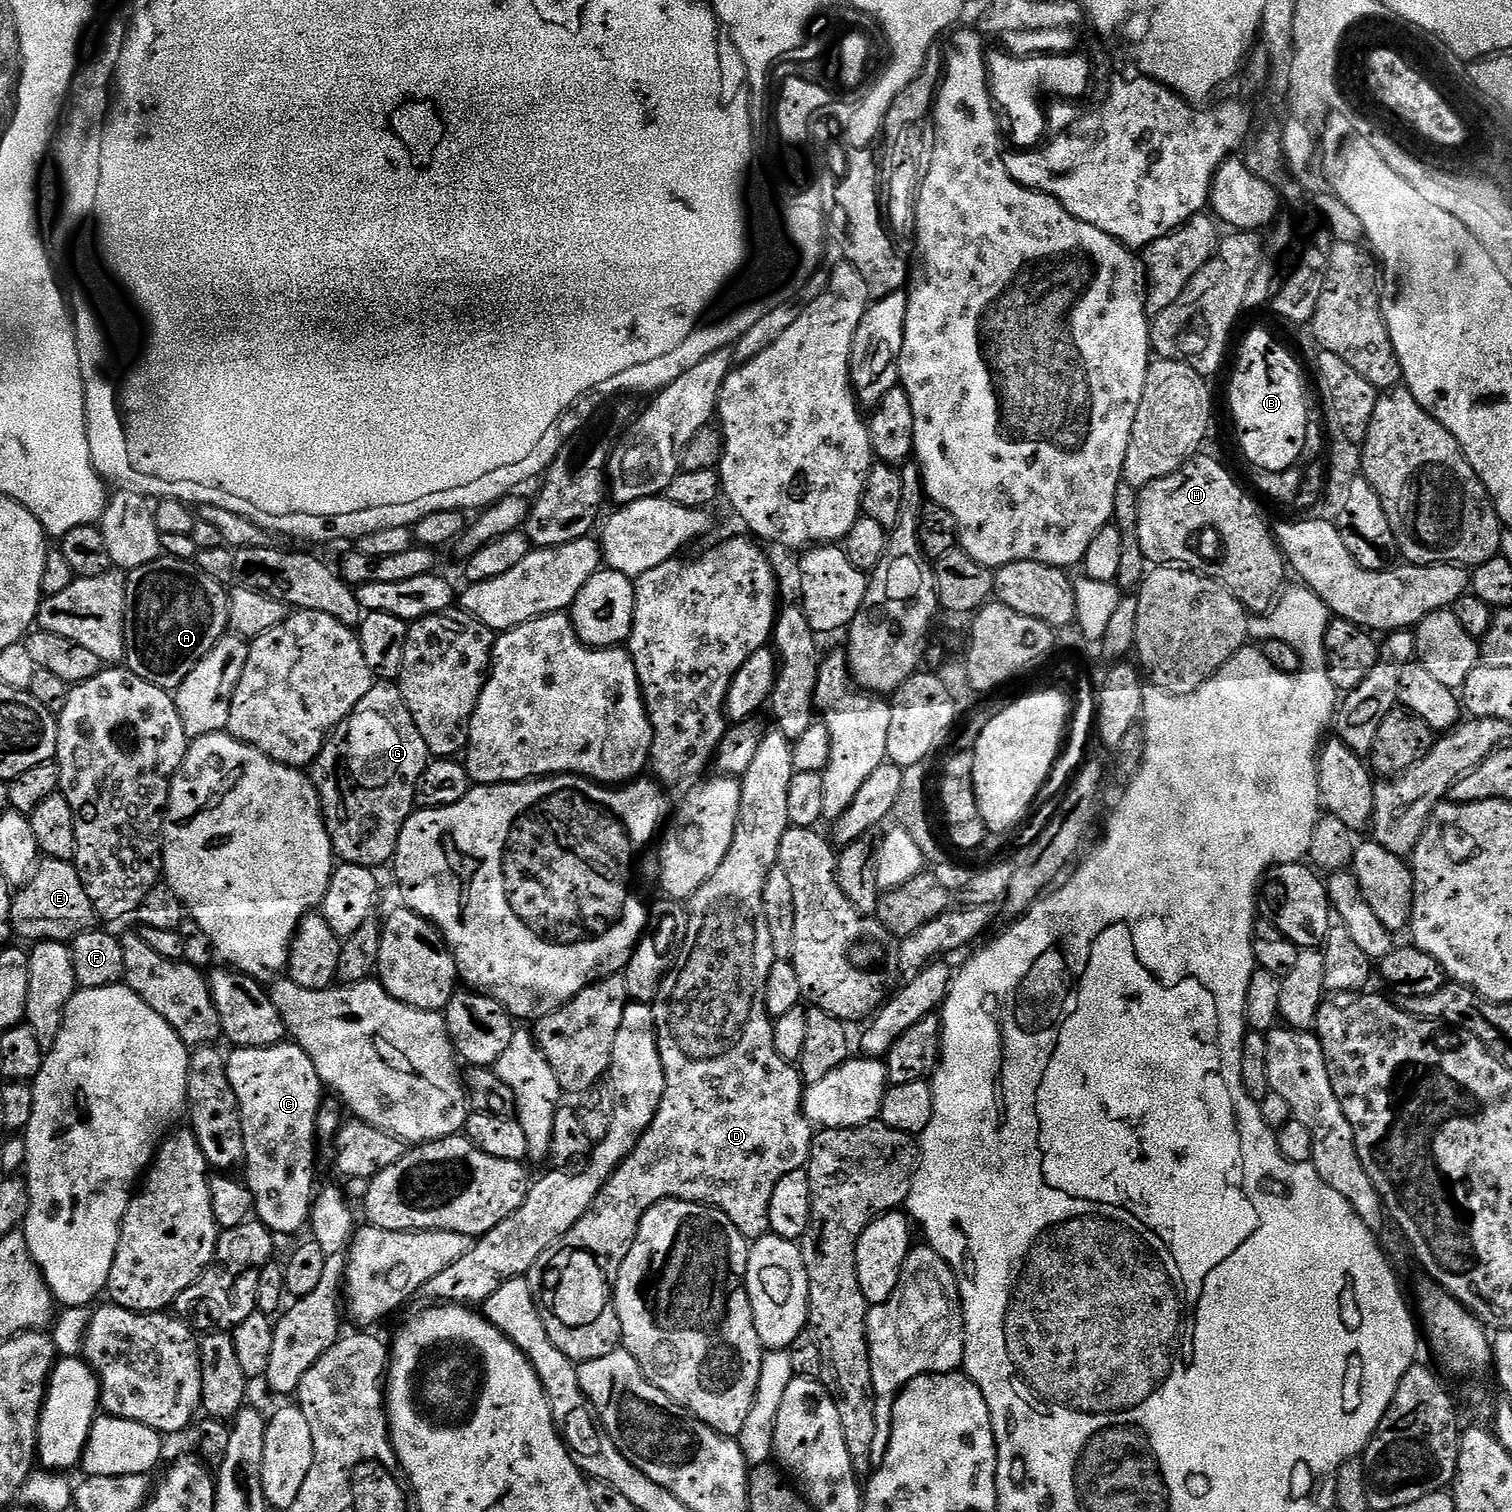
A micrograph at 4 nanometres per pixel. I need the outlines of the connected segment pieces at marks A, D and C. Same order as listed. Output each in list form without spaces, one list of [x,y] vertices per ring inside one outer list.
[[[169,554],[129,571],[126,579],[129,591],[126,667],[154,686],[175,690],[229,631],[229,589],[198,565],[175,560]]]
[[[772,730],[765,735],[758,754],[754,754],[754,762],[744,771],[740,783],[740,813],[736,823],[736,833],[734,842],[718,870],[710,874],[710,878],[697,892],[692,895],[690,907],[692,913],[688,916],[688,937],[684,940],[684,949],[680,952],[680,961],[663,977],[660,988],[657,990],[656,999],[651,1002],[654,1022],[656,1023],[656,1037],[660,1047],[660,1057],[664,1067],[664,1077],[666,1086],[662,1094],[662,1102],[654,1122],[642,1134],[638,1146],[624,1161],[614,1170],[614,1174],[602,1186],[598,1198],[582,1214],[582,1218],[571,1230],[564,1235],[534,1266],[527,1274],[527,1282],[532,1287],[532,1293],[536,1299],[536,1305],[540,1311],[542,1322],[546,1326],[546,1334],[550,1334],[550,1342],[562,1350],[574,1362],[603,1358],[604,1355],[617,1351],[621,1347],[620,1323],[616,1313],[616,1294],[614,1285],[618,1278],[618,1270],[622,1270],[622,1262],[626,1254],[630,1254],[630,1246],[636,1241],[636,1235],[640,1229],[642,1218],[652,1209],[655,1204],[662,1203],[663,1200],[689,1200],[695,1204],[710,1204],[714,1208],[721,1208],[738,1226],[738,1230],[744,1235],[745,1240],[755,1242],[769,1235],[770,1232],[770,1198],[774,1195],[774,1186],[786,1178],[794,1170],[805,1167],[808,1163],[808,1156],[812,1153],[812,1137],[814,1135],[814,1125],[812,1125],[806,1113],[804,1113],[804,1094],[806,1085],[800,1075],[800,1069],[795,1063],[786,1061],[782,1054],[774,1046],[774,1030],[776,1025],[773,1017],[768,1014],[768,979],[770,970],[775,966],[778,959],[774,950],[774,942],[770,936],[770,922],[766,922],[766,910],[764,909],[764,891],[770,870],[777,867],[780,859],[780,847],[782,846],[782,836],[790,826],[790,778],[793,774],[792,766],[792,745],[793,741],[787,740],[778,730]]]
[[[285,1042],[265,1048],[233,1047],[227,1053],[230,1086],[238,1098],[242,1134],[246,1138],[246,1158],[248,1168],[246,1185],[253,1196],[253,1209],[260,1223],[274,1234],[285,1232],[292,1236],[309,1227],[314,1203],[316,1184],[316,1115],[326,1096],[326,1085],[320,1078],[320,1071],[310,1062],[310,1054],[295,1042]]]

